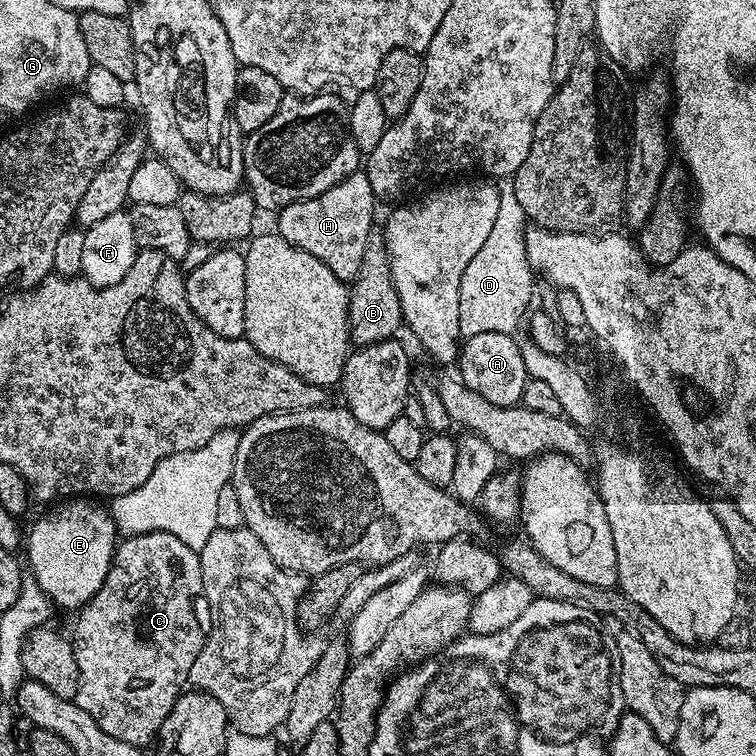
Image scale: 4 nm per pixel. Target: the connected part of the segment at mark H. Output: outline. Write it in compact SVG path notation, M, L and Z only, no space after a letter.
M357 170L342 182L330 186L322 194L314 198L306 198L302 202L290 202L290 206L281 208L275 217L278 234L286 238L294 246L306 250L306 254L314 254L339 280L351 282L355 280L362 266L362 254L366 254L366 242L373 235L372 215L376 212L378 201L370 190L370 178L367 171Z

